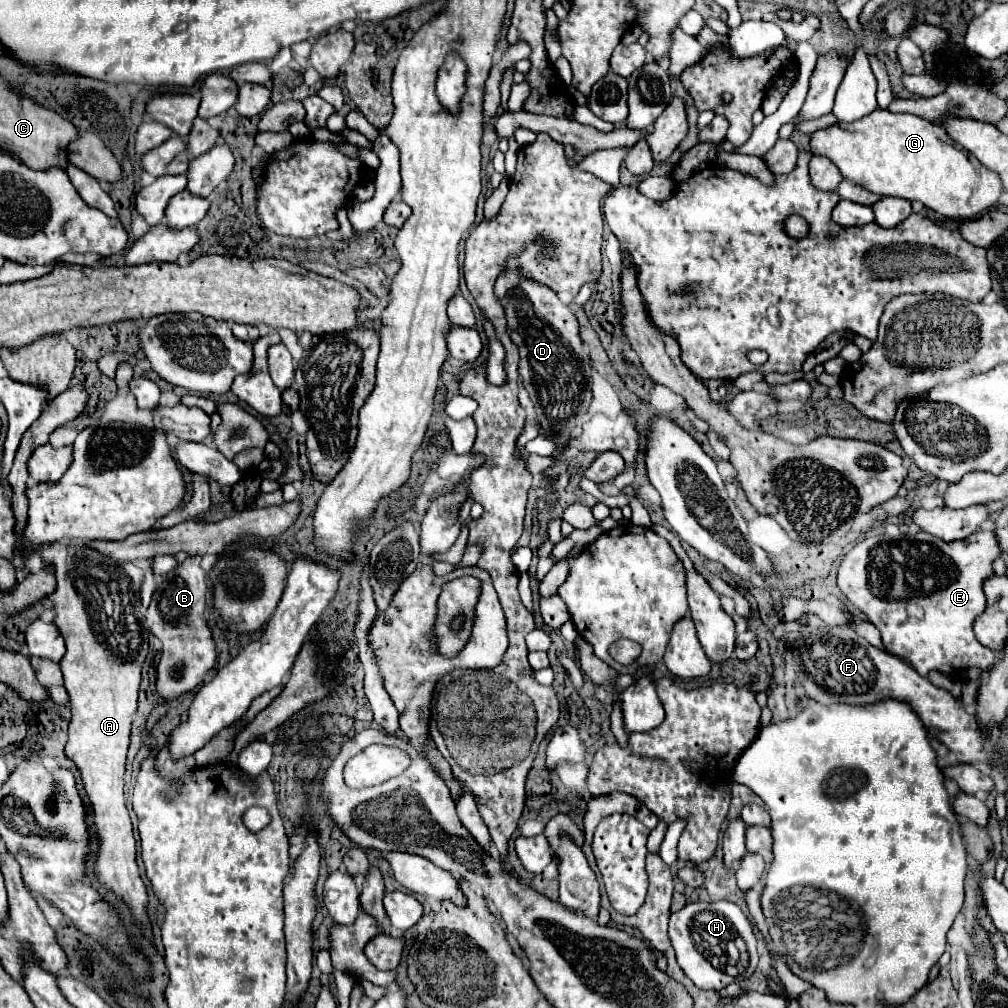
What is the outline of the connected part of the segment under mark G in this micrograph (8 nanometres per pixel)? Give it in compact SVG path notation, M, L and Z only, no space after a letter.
M875 109L857 121L841 121L817 131L811 139L811 151L815 155L827 155L813 157L809 163L811 181L823 191L835 191L845 175L847 181L873 193L921 201L925 207L953 219L977 219L983 211L997 207L1003 193L995 171L989 171L969 151L961 149L943 127L909 113Z

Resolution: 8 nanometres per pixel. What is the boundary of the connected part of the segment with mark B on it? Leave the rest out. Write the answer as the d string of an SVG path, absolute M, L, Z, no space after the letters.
M201 557L185 559L183 565L173 569L169 577L157 587L145 615L151 633L163 643L163 655L157 667L157 693L161 695L161 701L193 691L203 683L207 671L215 667L215 641L211 627L205 621L207 585L199 563Z

